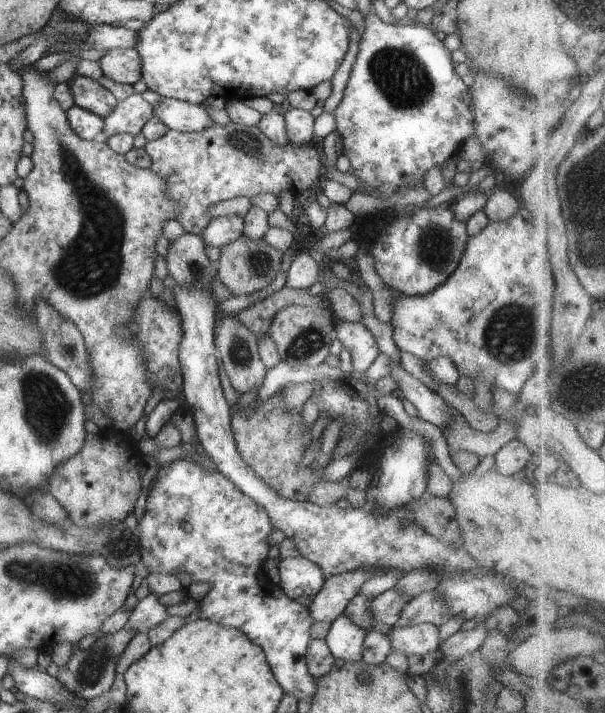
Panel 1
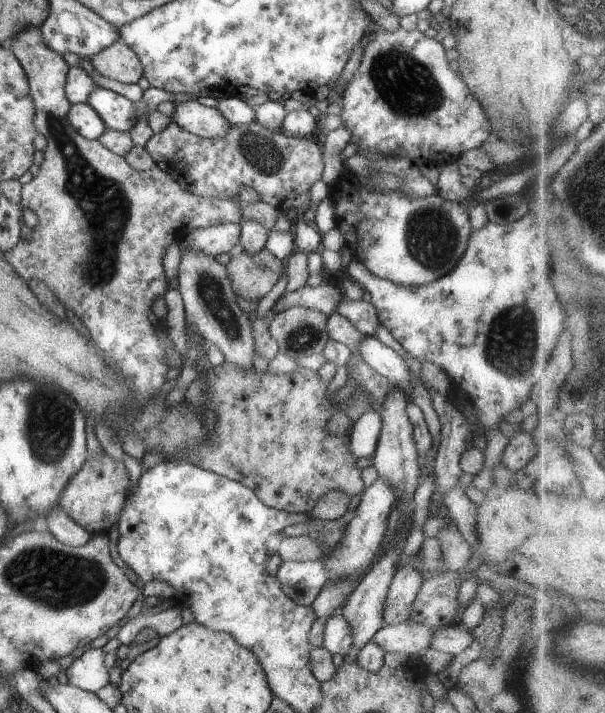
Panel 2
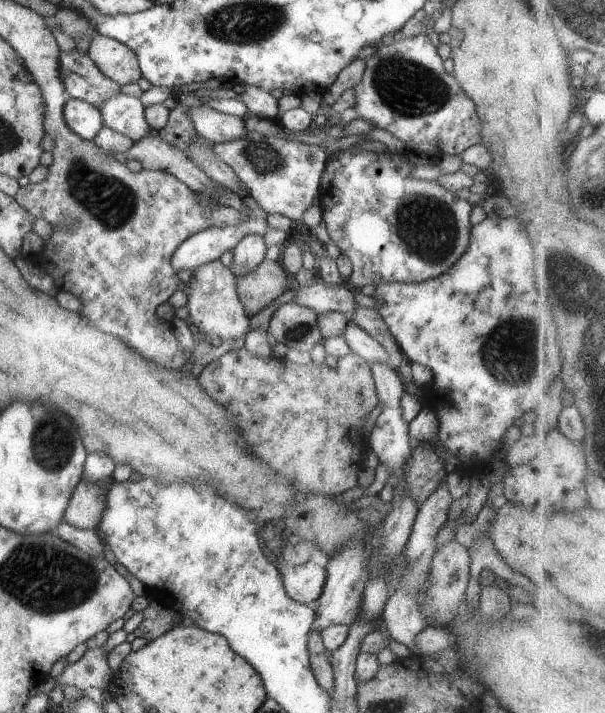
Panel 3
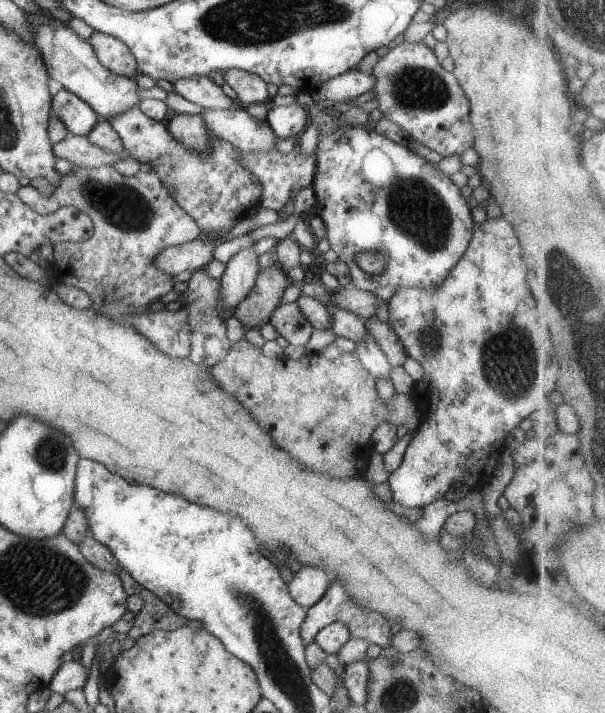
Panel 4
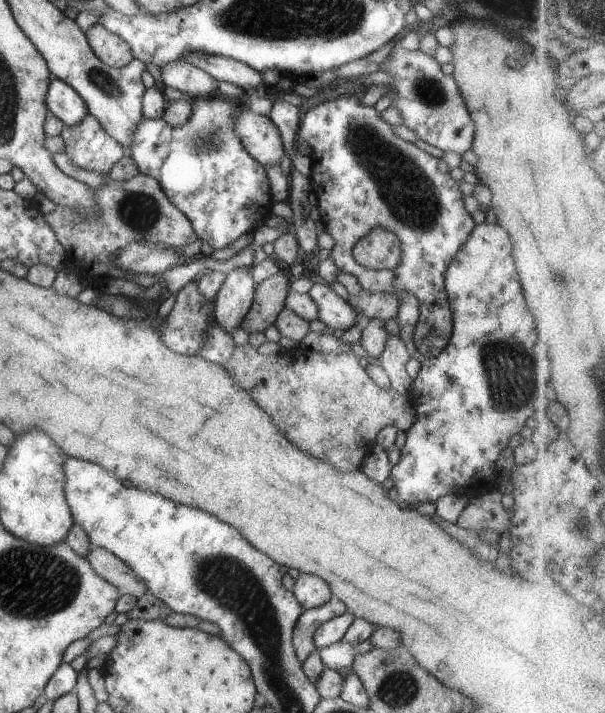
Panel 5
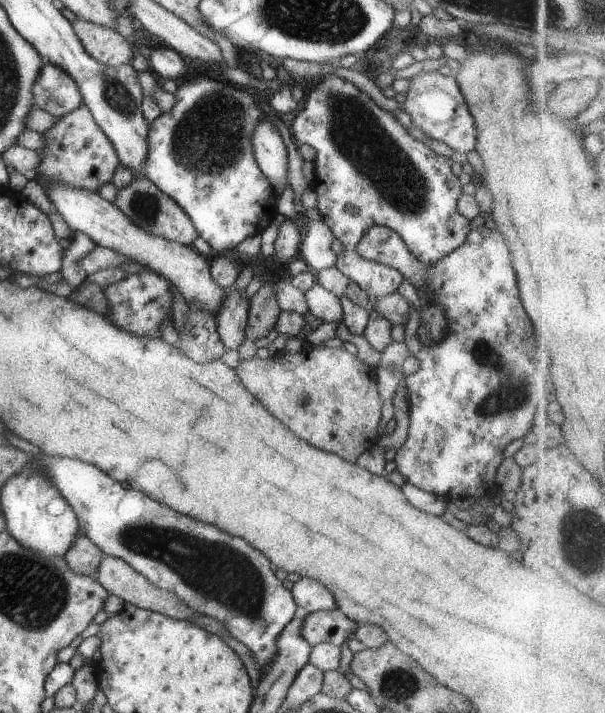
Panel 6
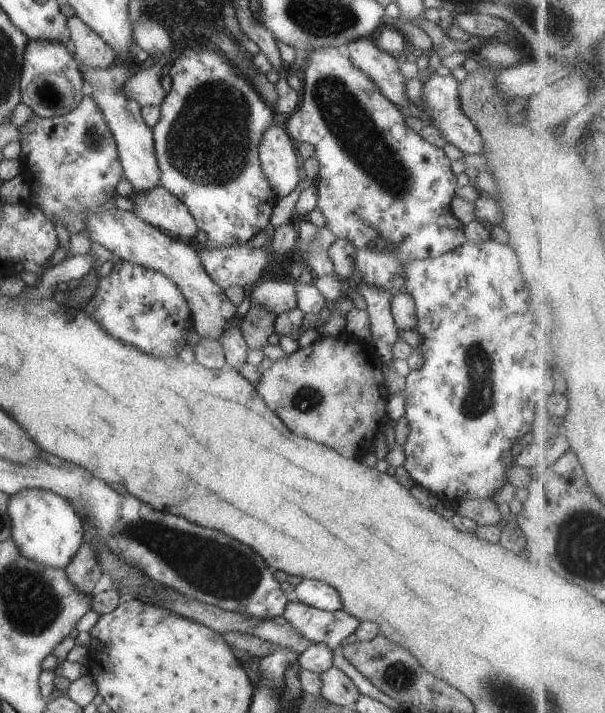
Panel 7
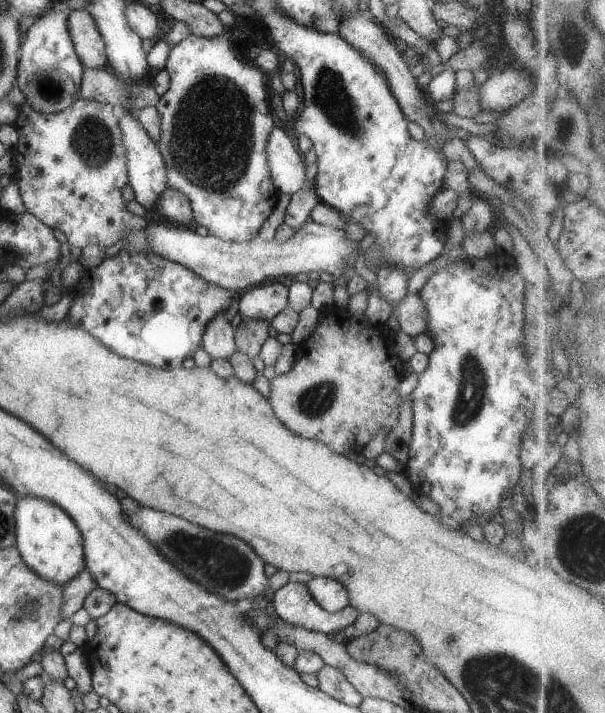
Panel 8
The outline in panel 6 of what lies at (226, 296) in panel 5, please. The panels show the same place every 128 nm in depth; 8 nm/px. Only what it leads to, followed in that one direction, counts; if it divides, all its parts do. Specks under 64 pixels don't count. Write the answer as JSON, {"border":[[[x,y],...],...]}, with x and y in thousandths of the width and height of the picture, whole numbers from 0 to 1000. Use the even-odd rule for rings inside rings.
{"border":[[[375,404],[379,412],[367,424],[367,432],[357,440],[359,464],[372,491],[392,492],[405,475],[410,449],[412,421],[407,408]]]}

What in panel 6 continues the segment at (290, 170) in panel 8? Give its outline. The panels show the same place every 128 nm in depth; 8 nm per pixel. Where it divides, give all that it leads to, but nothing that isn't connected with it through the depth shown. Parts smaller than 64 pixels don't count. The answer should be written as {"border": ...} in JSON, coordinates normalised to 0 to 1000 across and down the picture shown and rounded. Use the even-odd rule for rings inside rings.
{"border":[[[438,165],[417,182],[417,208],[423,227],[460,276],[476,266],[476,208],[456,174]]]}

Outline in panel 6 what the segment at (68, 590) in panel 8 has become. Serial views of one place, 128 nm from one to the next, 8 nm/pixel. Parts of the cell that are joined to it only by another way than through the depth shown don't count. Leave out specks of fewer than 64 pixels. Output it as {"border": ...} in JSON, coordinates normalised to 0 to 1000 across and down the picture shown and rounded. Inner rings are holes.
{"border":[[[132,748],[122,755],[122,763],[116,766],[104,781],[122,805],[157,811],[170,778],[170,774],[149,755]]]}

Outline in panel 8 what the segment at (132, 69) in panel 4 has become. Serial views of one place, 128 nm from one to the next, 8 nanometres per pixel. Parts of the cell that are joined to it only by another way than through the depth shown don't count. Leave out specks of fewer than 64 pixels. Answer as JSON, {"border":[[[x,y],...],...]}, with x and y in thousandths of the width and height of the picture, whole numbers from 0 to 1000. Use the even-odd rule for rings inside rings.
{"border":[[[142,11],[116,15],[109,34],[122,70],[137,93],[144,97],[175,94],[174,59],[149,17]]]}

